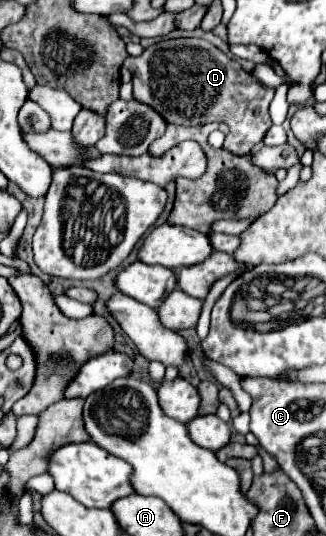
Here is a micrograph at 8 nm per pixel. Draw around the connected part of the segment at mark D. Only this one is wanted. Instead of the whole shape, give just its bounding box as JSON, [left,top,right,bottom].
[123,39,273,139]

